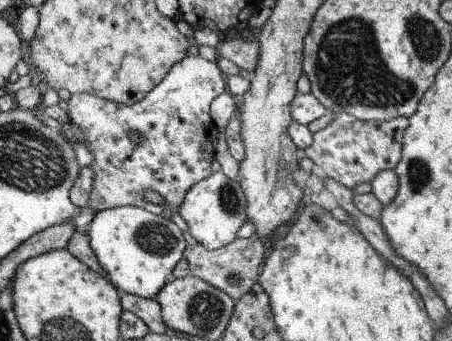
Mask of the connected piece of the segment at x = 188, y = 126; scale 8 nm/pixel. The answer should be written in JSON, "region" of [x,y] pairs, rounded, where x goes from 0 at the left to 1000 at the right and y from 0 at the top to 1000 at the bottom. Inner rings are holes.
{"region":[[[409,164],[400,179],[387,185],[378,194],[378,202],[369,211],[369,220],[334,267],[327,267],[321,276],[321,284],[314,284],[303,302],[294,308],[268,308],[261,302],[246,302],[243,296],[232,296],[221,284],[192,276],[155,276],[153,290],[146,296],[148,320],[146,334],[150,343],[150,358],[168,367],[177,378],[184,396],[184,425],[206,460],[206,472],[192,487],[192,493],[206,501],[206,548],[197,560],[197,589],[192,601],[212,619],[223,613],[246,613],[246,607],[263,604],[299,604],[338,630],[354,633],[361,625],[361,613],[369,607],[381,625],[392,622],[396,601],[400,601],[400,584],[409,572],[409,560],[418,554],[429,537],[436,537],[449,522],[462,519],[469,510],[467,501],[467,472],[471,472],[471,419],[478,408],[478,393],[485,387],[471,355],[467,355],[467,340],[462,337],[465,302],[471,296],[471,287],[498,267],[498,238],[493,238],[491,205],[480,185],[471,179],[458,179],[449,167]],[[323,554],[343,560],[350,572],[361,578],[361,601],[336,598],[334,592],[321,592],[316,566]]]}

